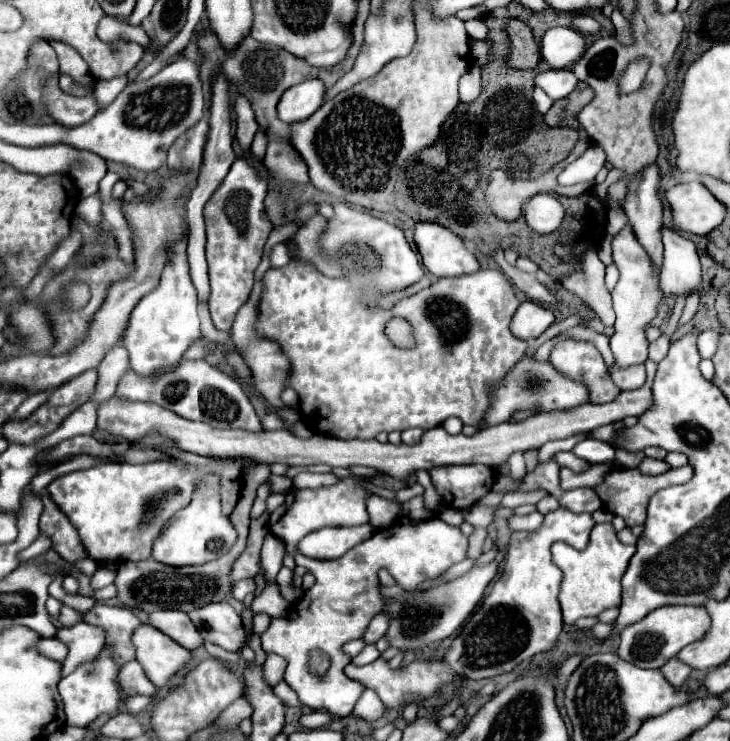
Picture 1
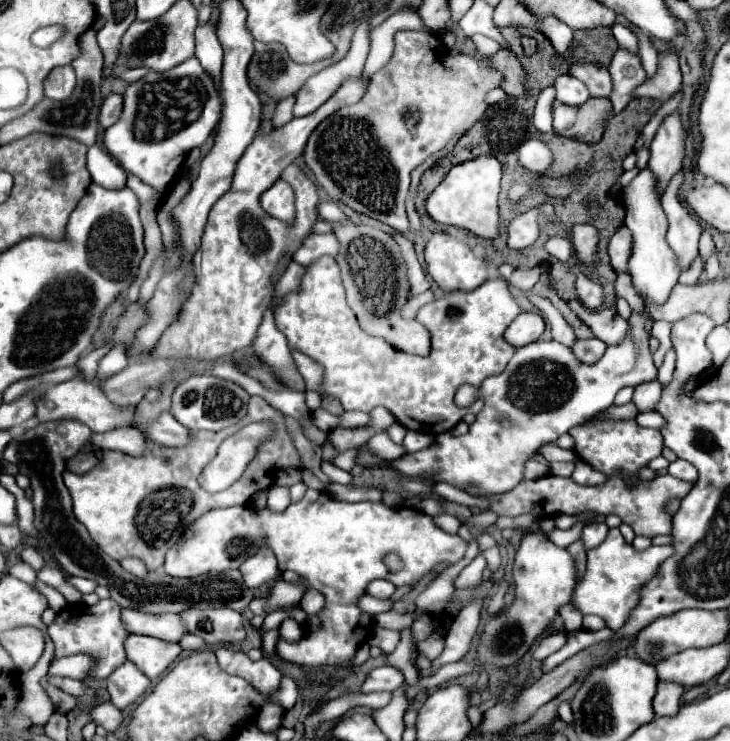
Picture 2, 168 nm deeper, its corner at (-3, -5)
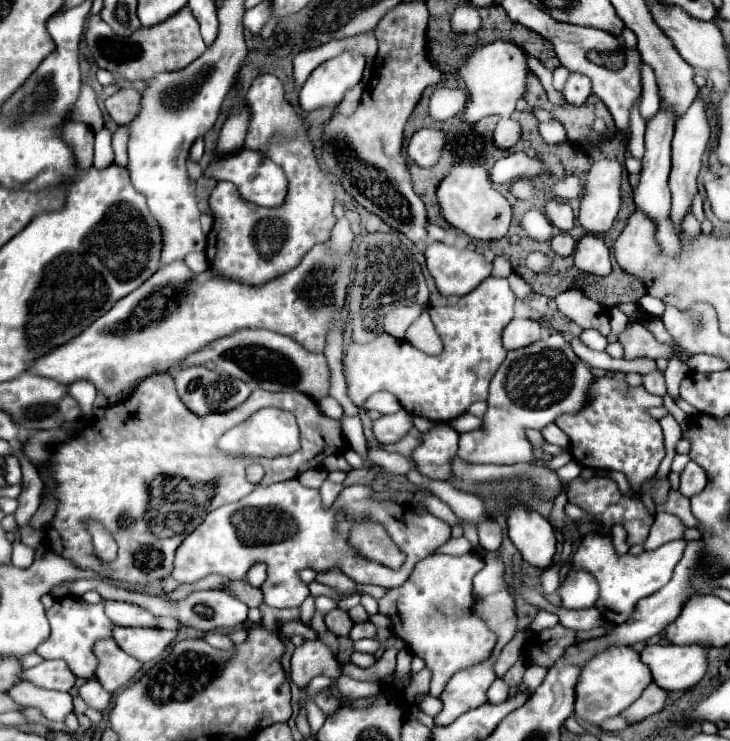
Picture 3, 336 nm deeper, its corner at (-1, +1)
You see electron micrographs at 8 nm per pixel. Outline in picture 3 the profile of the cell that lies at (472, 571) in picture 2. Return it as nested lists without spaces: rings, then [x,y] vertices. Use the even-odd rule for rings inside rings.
[[[476,553],[462,557],[430,555],[414,567],[412,575],[402,587],[390,589],[388,595],[378,601],[380,613],[392,619],[394,633],[402,639],[404,625],[404,641],[408,643],[410,651],[424,659],[426,667],[432,671],[430,695],[434,697],[444,691],[454,673],[488,659],[496,645],[496,635],[474,613],[472,577],[482,567],[484,561]]]

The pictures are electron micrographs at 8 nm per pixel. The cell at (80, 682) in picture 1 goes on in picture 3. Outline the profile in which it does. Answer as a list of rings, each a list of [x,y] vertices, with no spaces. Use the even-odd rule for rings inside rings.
[[[42,661],[32,669],[24,669],[20,677],[34,683],[36,687],[63,692],[70,691],[76,681],[76,676],[64,661]]]

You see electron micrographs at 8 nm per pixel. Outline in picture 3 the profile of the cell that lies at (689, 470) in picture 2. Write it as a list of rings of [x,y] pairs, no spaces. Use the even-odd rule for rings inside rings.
[[[690,461],[684,471],[680,473],[680,493],[686,497],[692,497],[696,493],[700,493],[706,485],[706,473],[700,465],[696,465],[694,461]]]

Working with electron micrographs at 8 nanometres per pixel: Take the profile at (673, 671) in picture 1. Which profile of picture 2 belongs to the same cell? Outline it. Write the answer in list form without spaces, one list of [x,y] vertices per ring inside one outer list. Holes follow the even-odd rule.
[[[658,683],[658,691],[656,691],[654,699],[652,699],[652,707],[654,707],[656,717],[666,717],[666,715],[678,713],[682,695],[684,695],[682,685]]]

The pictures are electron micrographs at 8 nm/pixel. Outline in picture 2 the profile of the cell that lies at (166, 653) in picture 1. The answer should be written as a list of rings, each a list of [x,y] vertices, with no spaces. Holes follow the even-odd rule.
[[[128,635],[124,647],[126,647],[126,657],[150,679],[162,675],[166,667],[174,663],[182,651],[178,643],[146,635]]]

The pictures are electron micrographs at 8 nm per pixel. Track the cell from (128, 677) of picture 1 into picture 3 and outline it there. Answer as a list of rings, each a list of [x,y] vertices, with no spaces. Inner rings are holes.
[[[102,639],[96,643],[94,653],[100,659],[96,679],[106,687],[106,691],[114,693],[122,685],[126,685],[142,667],[142,663],[128,653],[124,653],[114,639]]]

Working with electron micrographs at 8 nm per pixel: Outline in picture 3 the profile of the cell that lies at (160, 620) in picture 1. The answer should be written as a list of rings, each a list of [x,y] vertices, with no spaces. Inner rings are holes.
[[[106,601],[106,615],[120,627],[158,627],[158,619],[148,609],[122,601]]]

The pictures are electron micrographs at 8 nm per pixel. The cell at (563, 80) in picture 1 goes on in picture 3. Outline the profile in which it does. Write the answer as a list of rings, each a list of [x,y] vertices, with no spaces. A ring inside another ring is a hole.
[[[570,71],[568,81],[566,81],[564,89],[562,89],[564,99],[568,103],[572,103],[572,105],[582,105],[582,103],[586,103],[586,99],[590,97],[590,93],[592,93],[590,79],[586,75],[582,75],[582,73]]]

